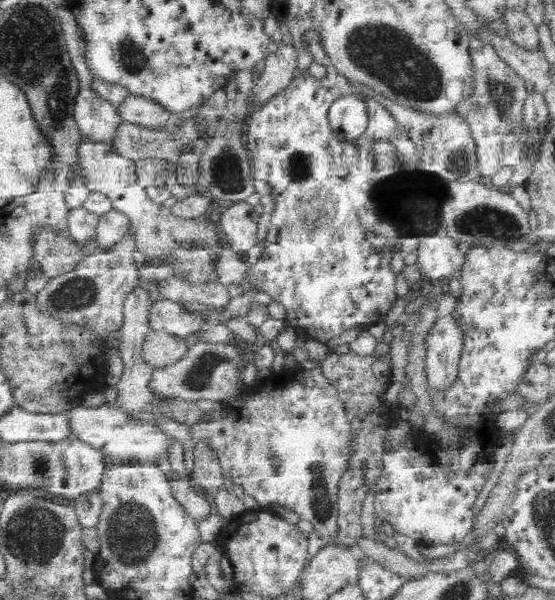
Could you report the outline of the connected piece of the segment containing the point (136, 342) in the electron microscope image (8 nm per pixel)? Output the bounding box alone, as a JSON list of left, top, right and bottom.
[115,287,156,412]

